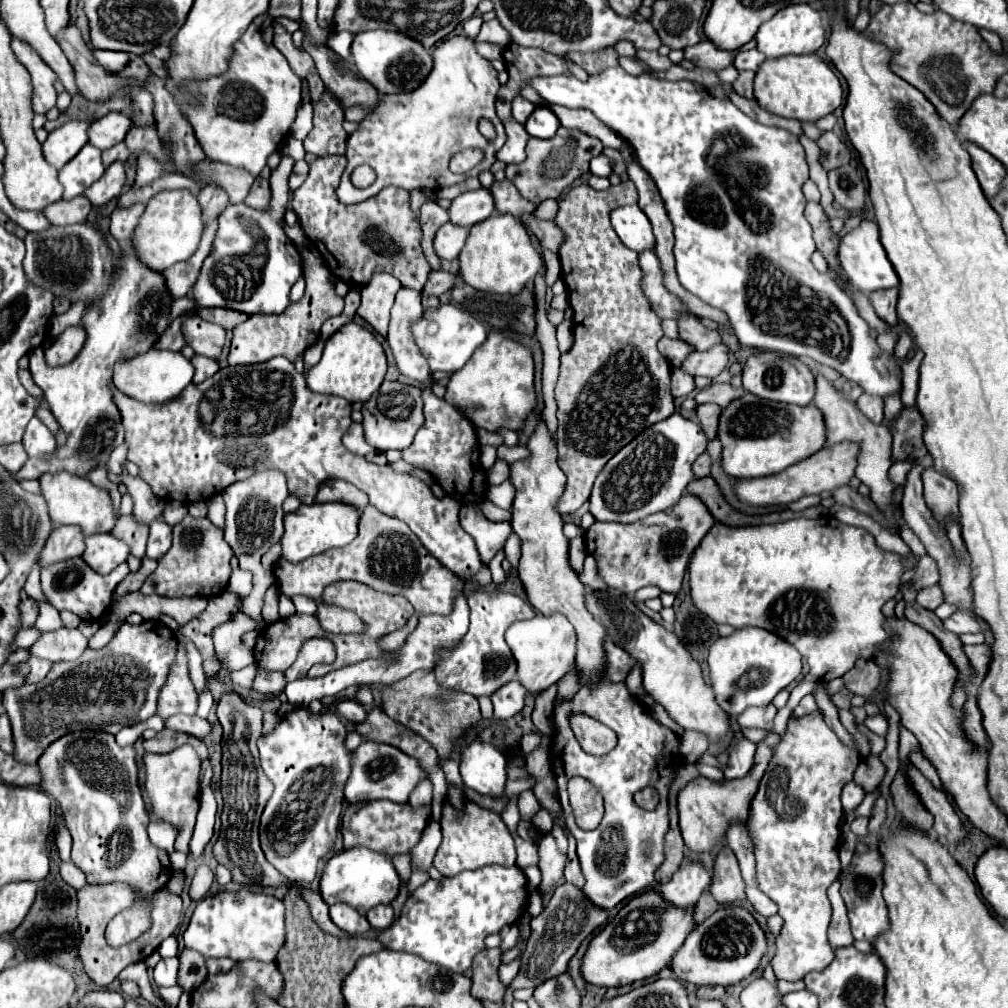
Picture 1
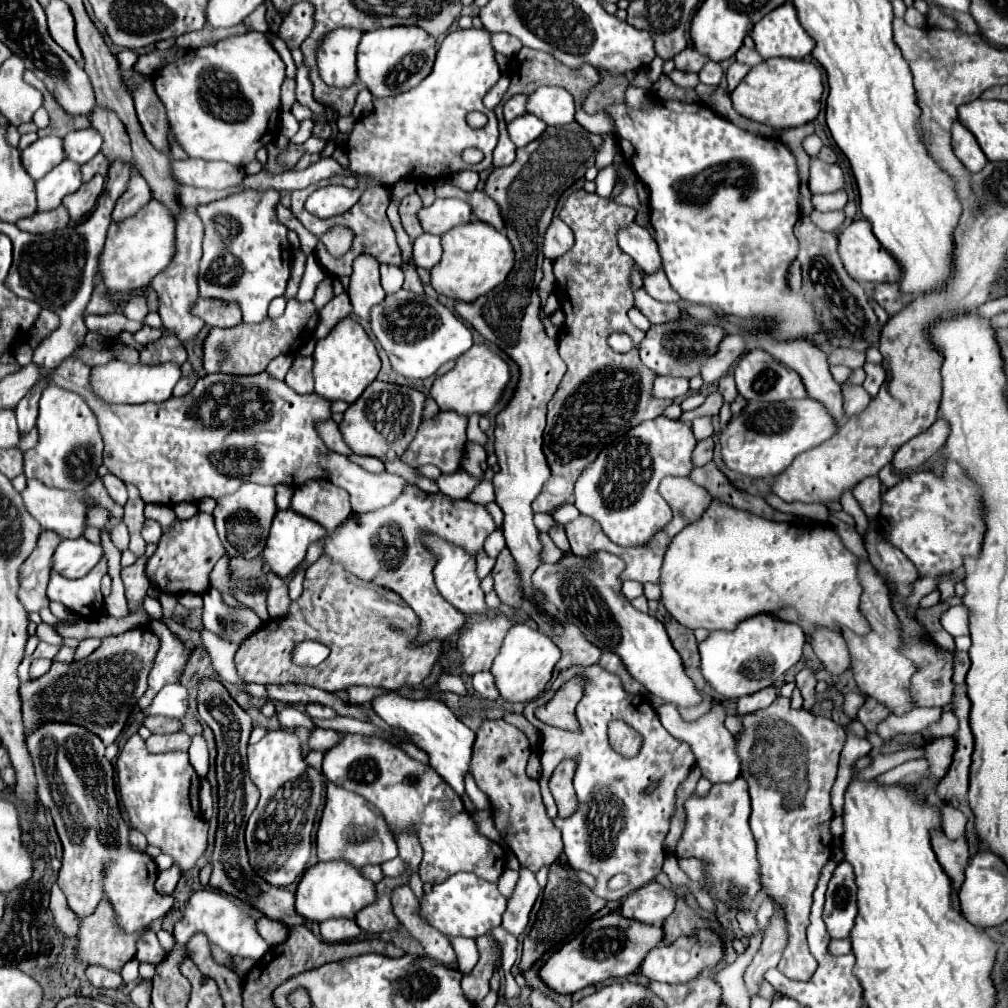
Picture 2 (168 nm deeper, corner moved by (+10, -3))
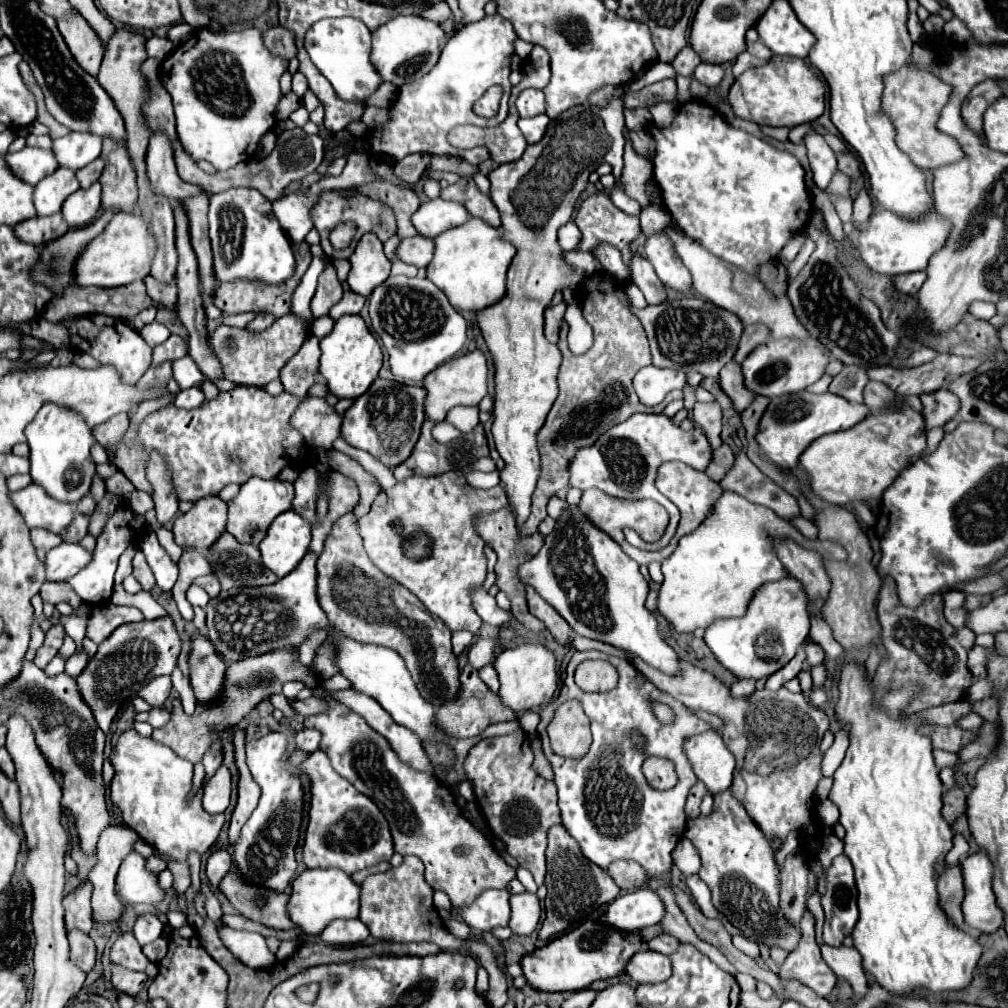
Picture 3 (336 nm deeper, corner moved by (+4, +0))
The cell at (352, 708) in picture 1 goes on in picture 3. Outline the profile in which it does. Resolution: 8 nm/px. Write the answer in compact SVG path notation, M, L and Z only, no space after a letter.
M310 697L310 699L306 699L306 701L290 701L290 705L298 711L298 713L302 713L304 717L310 717L310 715L318 715L318 713L324 713L326 709L328 709L328 703L326 701L322 701L320 697Z

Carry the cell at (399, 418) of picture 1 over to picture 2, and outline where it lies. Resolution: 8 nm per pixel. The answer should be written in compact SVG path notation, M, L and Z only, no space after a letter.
M374 380L366 388L366 392L344 412L342 420L344 442L352 448L354 454L374 456L378 460L400 458L406 452L408 444L414 440L416 430L422 422L424 400L426 396L414 388Z

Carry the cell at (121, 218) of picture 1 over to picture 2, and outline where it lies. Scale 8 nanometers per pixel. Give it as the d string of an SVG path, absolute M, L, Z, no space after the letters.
M136 172L136 176L132 176L132 180L128 182L128 188L120 196L120 200L116 202L114 212L112 212L112 220L120 222L124 218L134 216L144 204L148 204L150 198L152 198L152 190L148 188L142 174Z

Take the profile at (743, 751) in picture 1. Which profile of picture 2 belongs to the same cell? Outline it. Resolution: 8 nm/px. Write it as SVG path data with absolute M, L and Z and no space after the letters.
M716 704L708 714L704 714L702 718L694 720L694 722L686 722L676 706L662 706L658 708L662 726L678 740L684 740L690 744L694 756L696 756L696 764L702 772L704 778L708 778L712 784L720 784L720 782L732 782L740 776L740 758L736 754L736 738L726 730L724 720L728 716L728 710L724 704Z

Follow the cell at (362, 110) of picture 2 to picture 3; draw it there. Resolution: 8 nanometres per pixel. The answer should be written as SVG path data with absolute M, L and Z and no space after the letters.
M382 83L380 89L376 89L376 93L366 99L366 105L372 105L372 107L390 107L394 97L396 97L396 87L392 87L390 83Z

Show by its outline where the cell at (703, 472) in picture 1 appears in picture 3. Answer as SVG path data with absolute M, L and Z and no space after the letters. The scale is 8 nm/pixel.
M696 403L692 411L692 419L700 429L704 429L708 443L712 449L718 449L722 445L720 441L720 431L722 431L722 413L720 405L714 403Z

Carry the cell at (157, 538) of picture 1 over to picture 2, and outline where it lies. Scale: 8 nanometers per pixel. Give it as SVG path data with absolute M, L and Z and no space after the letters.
M146 520L144 522L144 528L142 528L142 536L144 540L150 544L150 542L158 542L160 536L162 536L162 528L156 520Z

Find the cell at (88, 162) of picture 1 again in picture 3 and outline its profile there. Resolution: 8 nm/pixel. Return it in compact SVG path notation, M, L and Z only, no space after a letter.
M58 167L52 175L44 177L34 187L34 205L38 215L54 215L60 211L66 197L80 189L76 171L68 167Z

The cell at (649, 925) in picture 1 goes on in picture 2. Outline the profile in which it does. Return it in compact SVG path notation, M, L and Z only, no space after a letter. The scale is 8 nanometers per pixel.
M614 912L592 920L584 928L584 932L580 932L576 938L564 944L560 950L552 952L552 956L540 968L538 976L556 994L574 994L576 990L582 990L586 986L634 974L640 962L646 958L646 954L652 948L656 948L662 942L662 938L664 938L662 928L640 924L622 918L620 914Z

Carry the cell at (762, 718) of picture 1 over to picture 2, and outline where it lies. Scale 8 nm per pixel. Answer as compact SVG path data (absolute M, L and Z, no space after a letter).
M764 688L760 692L754 692L752 696L742 696L738 700L738 714L748 714L748 712L756 712L760 708L766 708L768 704L772 704L772 700L778 698L778 688Z

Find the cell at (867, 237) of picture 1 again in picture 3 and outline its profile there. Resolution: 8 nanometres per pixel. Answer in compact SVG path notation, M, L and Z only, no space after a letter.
M876 211L870 215L868 225L860 229L858 253L860 259L874 273L894 277L902 273L924 271L932 253L936 253L942 247L942 241L946 241L946 221L942 221L938 213L930 213L930 217L926 217L926 221L920 221L918 225L910 225L908 221L898 221L894 213Z

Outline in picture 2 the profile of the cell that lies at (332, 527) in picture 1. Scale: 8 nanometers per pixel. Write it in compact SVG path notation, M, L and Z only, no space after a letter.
M280 510L274 516L268 544L262 552L266 566L280 578L288 578L292 570L304 560L306 548L320 540L326 534L326 530L302 516L294 510Z

